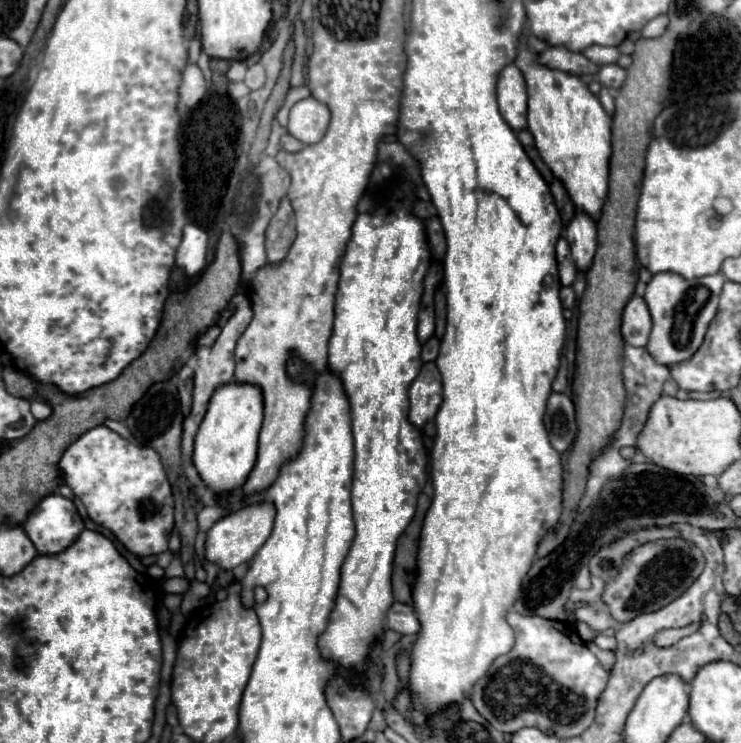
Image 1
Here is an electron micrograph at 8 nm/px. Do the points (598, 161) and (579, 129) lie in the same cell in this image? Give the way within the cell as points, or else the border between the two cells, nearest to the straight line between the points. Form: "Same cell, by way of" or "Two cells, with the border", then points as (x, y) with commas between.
Same cell, by way of (589, 144)

